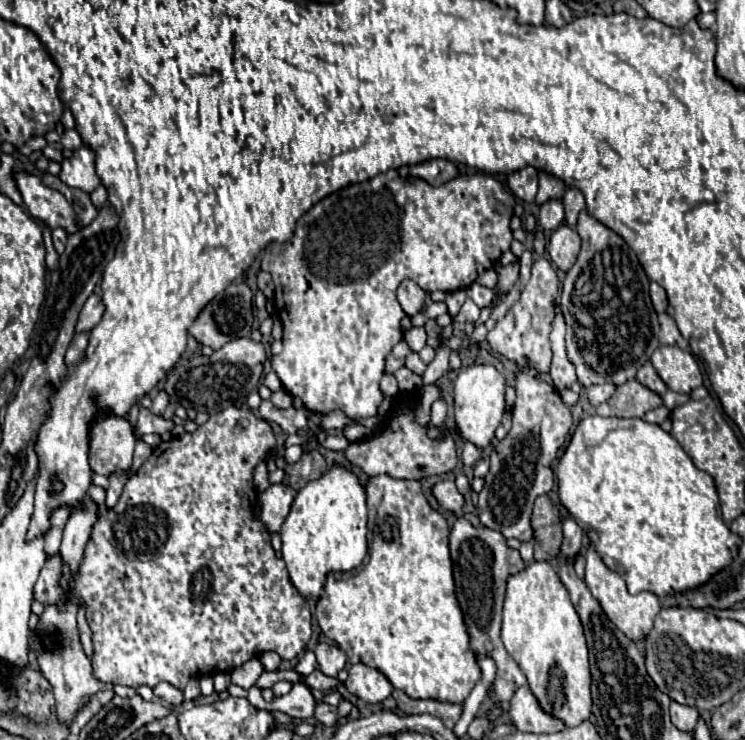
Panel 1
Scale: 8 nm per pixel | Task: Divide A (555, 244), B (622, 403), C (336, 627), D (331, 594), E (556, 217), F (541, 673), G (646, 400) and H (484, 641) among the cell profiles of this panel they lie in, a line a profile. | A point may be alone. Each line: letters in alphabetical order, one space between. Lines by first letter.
A
B G
C D
E
F
H

